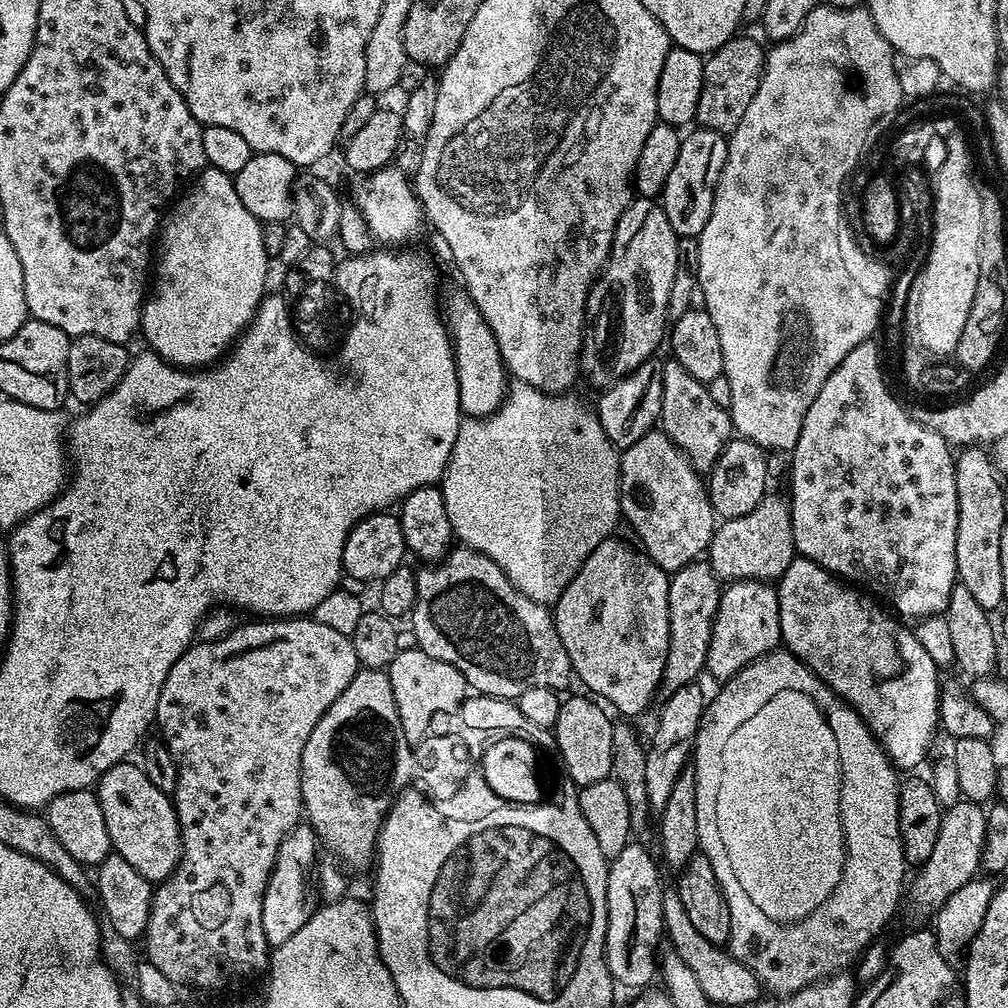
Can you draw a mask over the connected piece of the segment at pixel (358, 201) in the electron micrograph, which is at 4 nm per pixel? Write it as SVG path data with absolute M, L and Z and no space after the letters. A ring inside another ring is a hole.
M397 166L380 168L377 172L369 172L356 188L354 203L362 214L373 241L384 246L404 246L407 240L412 240L420 232L420 227L425 227L426 217L420 200L416 197L413 181Z

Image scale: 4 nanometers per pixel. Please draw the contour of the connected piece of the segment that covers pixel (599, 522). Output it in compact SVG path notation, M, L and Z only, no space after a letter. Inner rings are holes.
M516 382L509 387L504 403L492 416L483 418L464 418L460 421L458 438L454 442L452 457L448 469L444 472L442 481L444 505L446 514L450 518L453 537L463 547L473 548L476 552L486 554L510 578L510 582L526 598L545 606L555 605L558 597L564 593L566 586L578 574L582 562L586 562L588 555L604 540L613 535L616 523L621 523L620 511L620 452L615 444L606 438L606 430L602 430L597 413L592 412L584 404L579 404L572 394L553 394L539 392L534 386Z

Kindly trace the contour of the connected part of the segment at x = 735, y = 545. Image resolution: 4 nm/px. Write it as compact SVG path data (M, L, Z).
M773 494L765 495L762 502L758 502L758 506L754 506L754 510L750 510L750 514L742 514L742 518L730 518L729 520L720 520L716 525L716 531L712 533L712 543L708 545L706 553L706 562L712 567L712 573L715 574L717 580L721 582L731 582L734 580L763 580L765 582L779 581L782 574L786 574L786 570L790 566L790 562L797 555L794 546L794 530L792 529L792 510L787 499L779 500Z

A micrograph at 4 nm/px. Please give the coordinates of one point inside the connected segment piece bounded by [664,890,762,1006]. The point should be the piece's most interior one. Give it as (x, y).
(724, 980)

